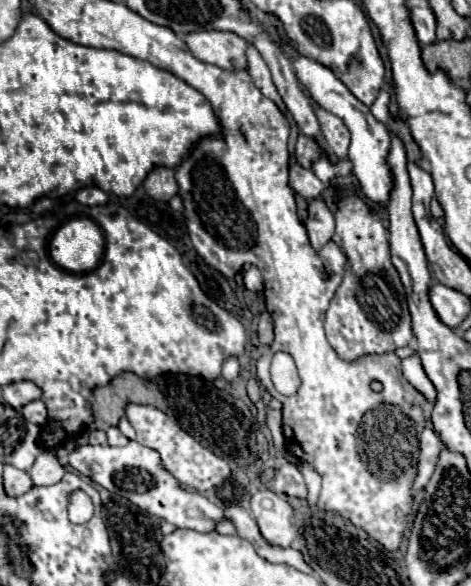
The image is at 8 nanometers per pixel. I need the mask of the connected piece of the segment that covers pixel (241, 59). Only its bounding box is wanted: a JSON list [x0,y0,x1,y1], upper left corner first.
[185,32,247,70]

